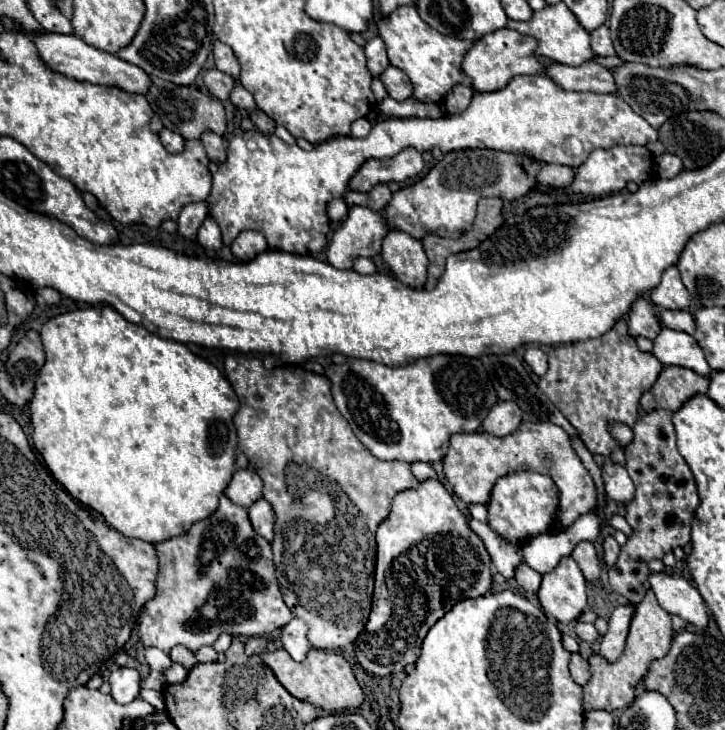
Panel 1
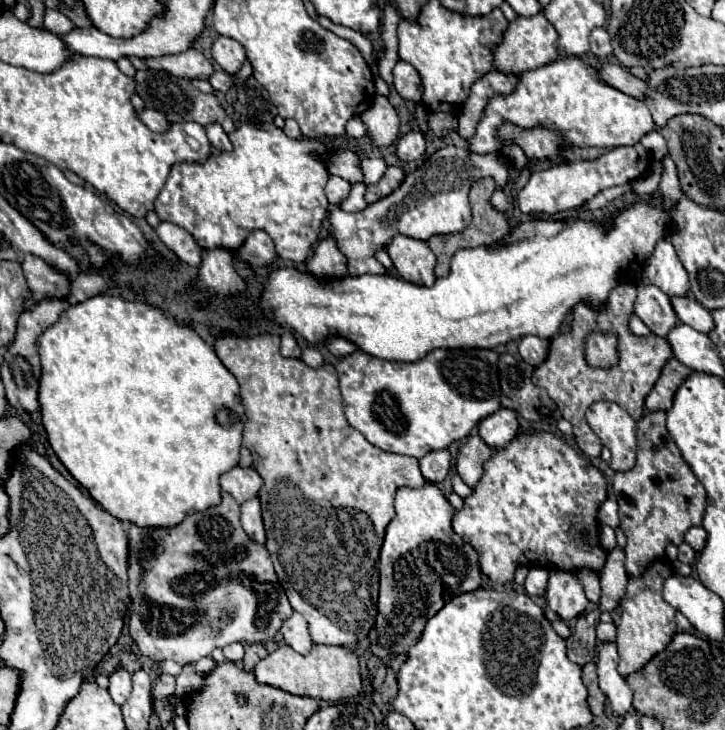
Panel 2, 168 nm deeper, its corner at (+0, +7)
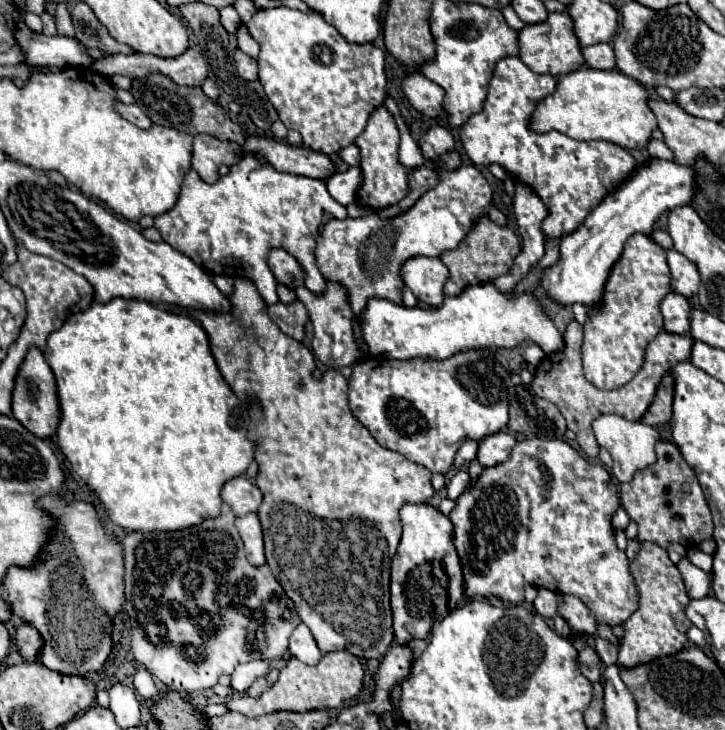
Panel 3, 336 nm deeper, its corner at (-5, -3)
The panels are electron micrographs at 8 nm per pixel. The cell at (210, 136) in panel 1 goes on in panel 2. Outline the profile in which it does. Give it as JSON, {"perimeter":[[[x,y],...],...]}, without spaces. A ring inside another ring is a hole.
{"perimeter":[[[209,124],[205,130],[207,130],[207,138],[209,138],[211,146],[215,146],[219,150],[231,150],[231,142],[219,124]]]}

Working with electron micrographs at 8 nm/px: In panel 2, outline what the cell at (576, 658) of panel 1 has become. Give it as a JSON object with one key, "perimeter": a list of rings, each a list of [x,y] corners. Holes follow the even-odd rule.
{"perimeter":[[[585,612],[577,618],[575,634],[566,640],[567,655],[571,662],[585,666],[587,662],[593,662],[595,658],[595,626],[599,624],[599,612]]]}

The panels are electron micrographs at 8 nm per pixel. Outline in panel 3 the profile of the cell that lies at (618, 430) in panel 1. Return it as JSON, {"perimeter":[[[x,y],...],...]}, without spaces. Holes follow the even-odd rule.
{"perimeter":[[[606,414],[606,416],[600,416],[598,420],[594,420],[592,430],[596,434],[598,444],[604,446],[610,452],[610,456],[614,460],[612,474],[620,482],[630,482],[634,472],[654,464],[654,446],[660,440],[660,434],[654,426],[648,426],[648,424],[642,424],[642,422],[630,422],[622,416],[616,416],[616,414]]]}

